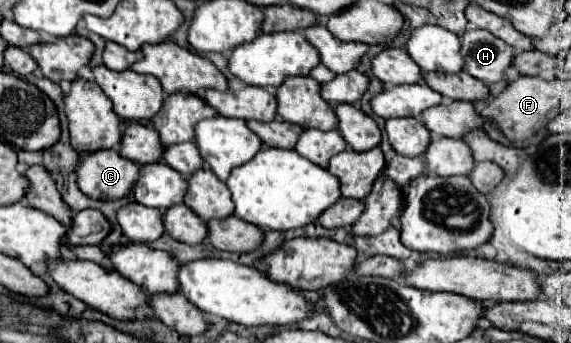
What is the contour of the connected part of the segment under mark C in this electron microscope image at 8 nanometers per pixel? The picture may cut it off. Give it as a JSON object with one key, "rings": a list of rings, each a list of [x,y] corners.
{"rings":[[[99,150],[79,162],[77,184],[87,196],[91,196],[95,200],[119,200],[119,198],[125,198],[131,194],[135,180],[139,178],[139,170],[141,170],[141,166],[137,162],[123,158],[117,150]]]}

